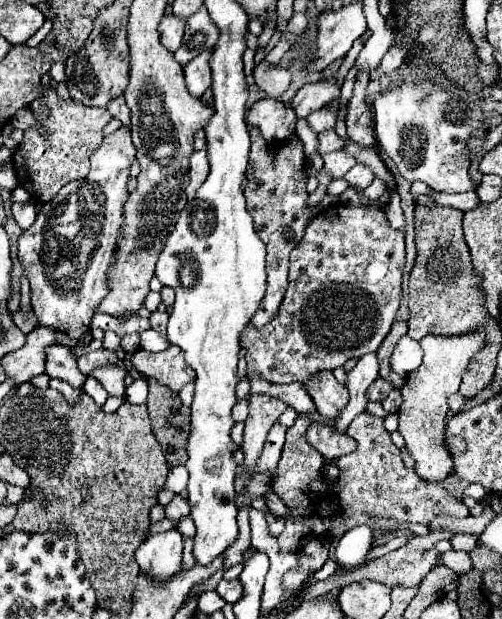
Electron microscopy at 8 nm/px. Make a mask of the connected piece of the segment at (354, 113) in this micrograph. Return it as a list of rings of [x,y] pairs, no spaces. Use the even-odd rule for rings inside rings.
[[[360,70],[354,84],[354,94],[350,98],[346,128],[348,128],[350,140],[364,146],[374,146],[376,140],[372,132],[372,112],[366,102],[366,88],[368,88],[368,74]]]

